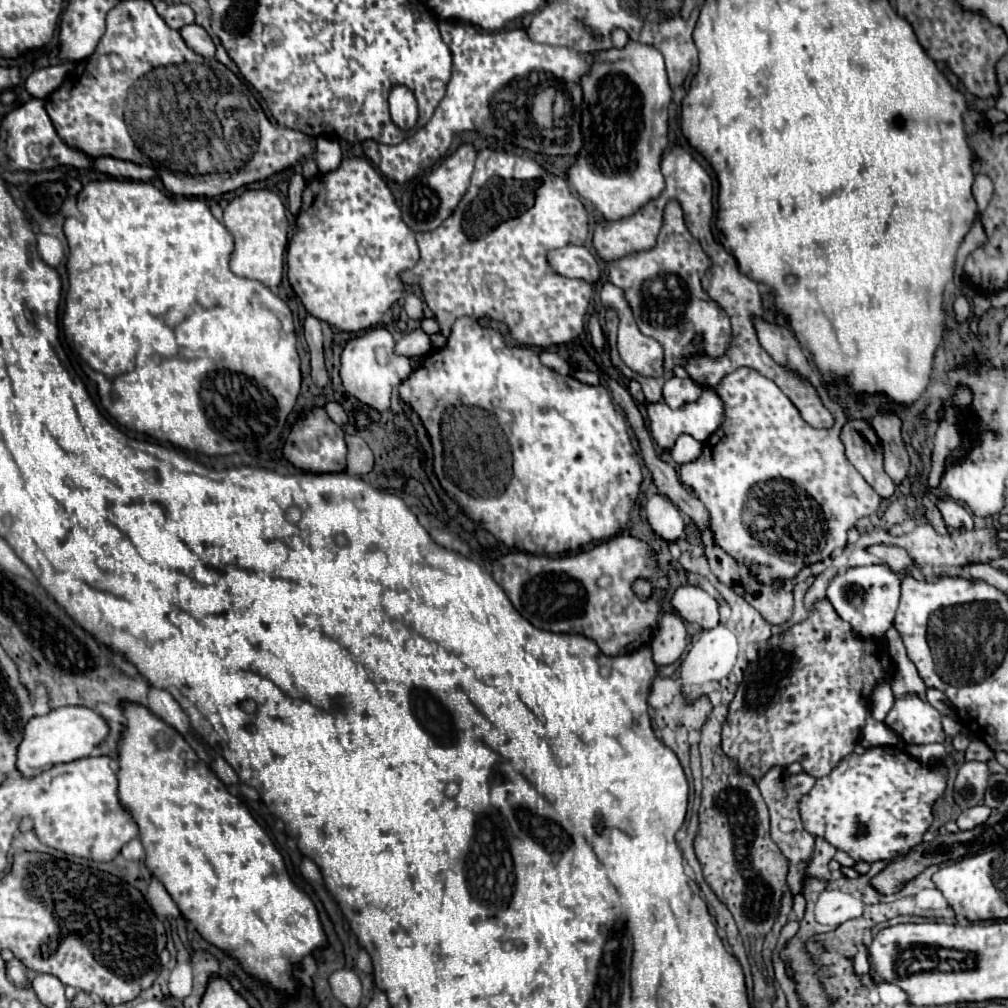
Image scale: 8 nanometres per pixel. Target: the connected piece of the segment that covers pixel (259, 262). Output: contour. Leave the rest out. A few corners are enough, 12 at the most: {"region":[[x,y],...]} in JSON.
{"region":[[270,190],[224,208],[230,270],[276,288],[288,218]]}

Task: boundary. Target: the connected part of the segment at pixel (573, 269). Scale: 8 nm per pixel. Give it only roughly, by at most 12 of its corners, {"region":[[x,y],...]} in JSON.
{"region":[[584,246],[548,252],[552,270],[566,278],[594,282],[596,256]]}

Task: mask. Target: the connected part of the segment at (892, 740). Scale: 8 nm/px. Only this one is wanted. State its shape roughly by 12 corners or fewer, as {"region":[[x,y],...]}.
{"region":[[868,714],[862,730],[864,748],[896,746],[900,740],[888,726]]}

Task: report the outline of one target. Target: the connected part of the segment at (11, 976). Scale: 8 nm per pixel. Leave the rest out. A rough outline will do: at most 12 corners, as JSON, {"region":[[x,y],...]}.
{"region":[[10,960],[8,980],[18,988],[28,988],[26,968],[20,960]]}

